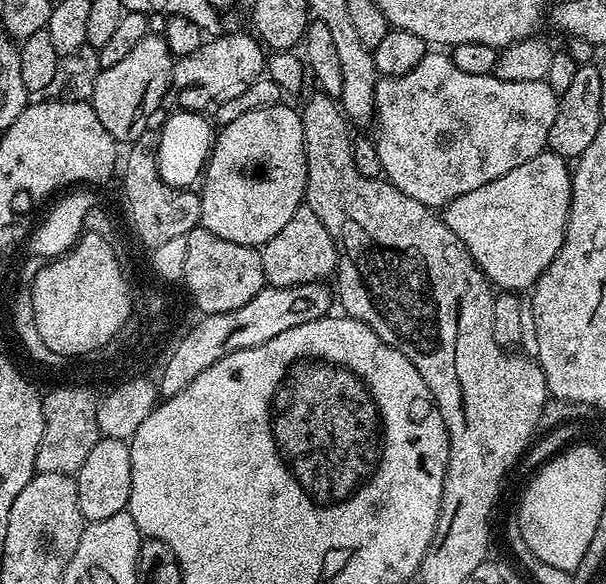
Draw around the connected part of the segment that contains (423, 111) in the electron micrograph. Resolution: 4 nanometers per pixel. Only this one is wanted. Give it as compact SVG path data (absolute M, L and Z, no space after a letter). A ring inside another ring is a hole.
M427 54L418 65L404 75L380 78L375 86L375 114L379 123L377 146L383 175L401 193L421 201L421 205L442 209L457 197L497 181L509 169L533 161L548 150L547 138L557 118L559 96L549 89L546 79L541 81L505 81L492 73L474 75L461 73L453 65L450 54Z

